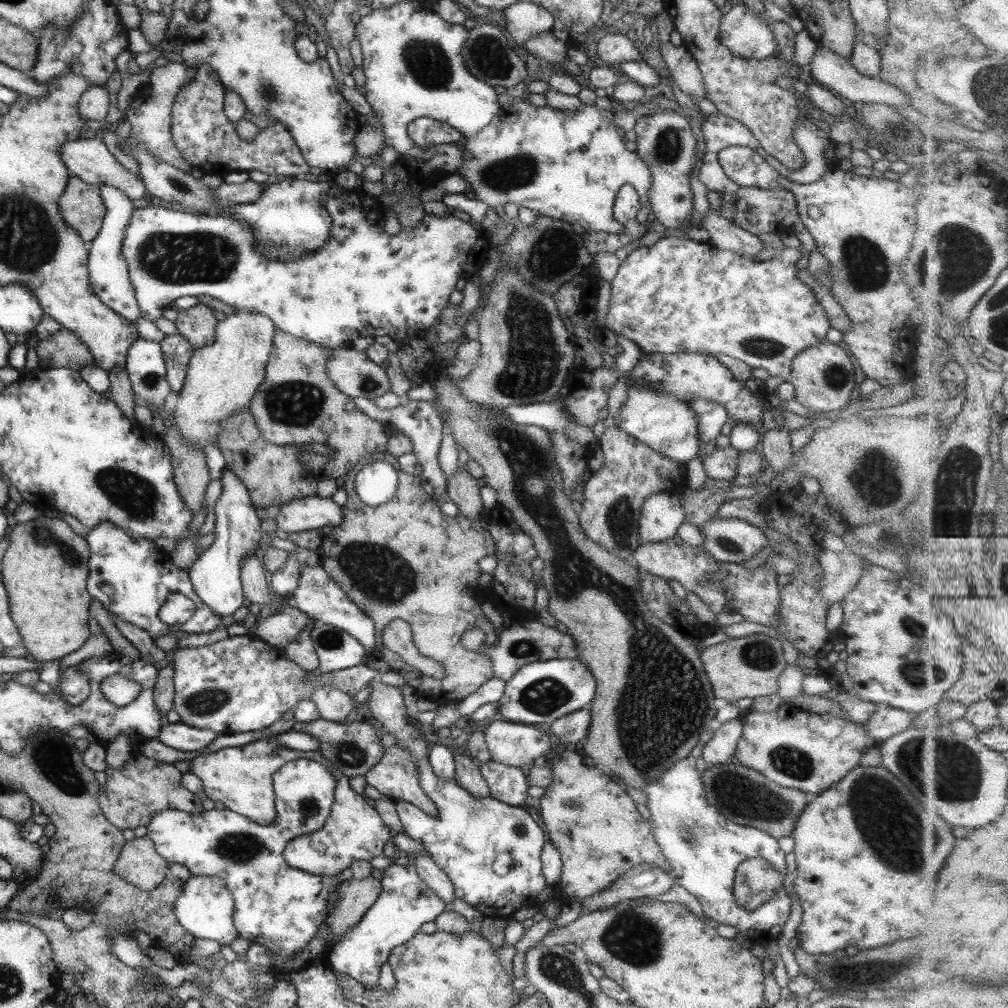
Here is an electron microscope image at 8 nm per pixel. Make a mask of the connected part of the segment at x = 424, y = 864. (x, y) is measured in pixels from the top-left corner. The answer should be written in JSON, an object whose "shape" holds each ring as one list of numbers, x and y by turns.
{"shape":[[413,854,414,865,419,878,444,902,447,910,454,899,453,883,446,874,429,857]]}

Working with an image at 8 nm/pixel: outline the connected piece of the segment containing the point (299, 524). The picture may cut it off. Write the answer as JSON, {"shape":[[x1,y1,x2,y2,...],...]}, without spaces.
{"shape":[[311,495,283,503,274,522,279,530,290,534,320,530,323,526,339,526,341,519,341,506,337,506,329,497]]}

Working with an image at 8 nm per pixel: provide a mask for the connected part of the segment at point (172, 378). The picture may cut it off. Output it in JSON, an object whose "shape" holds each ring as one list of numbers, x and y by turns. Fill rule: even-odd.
{"shape":[[178,333,165,335,158,343,165,361,166,381,174,397,184,381,194,348]]}

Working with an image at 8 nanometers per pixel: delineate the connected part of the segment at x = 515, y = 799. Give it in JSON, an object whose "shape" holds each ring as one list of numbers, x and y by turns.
{"shape":[[491,759,477,765,491,798,515,807,523,803,528,788,525,769,507,766]]}

